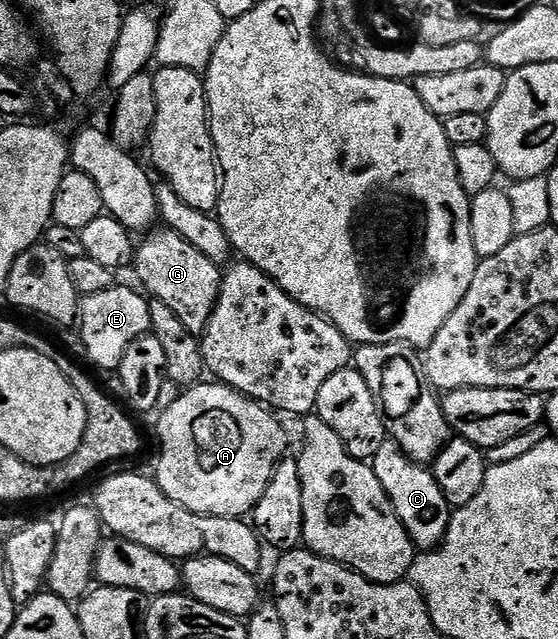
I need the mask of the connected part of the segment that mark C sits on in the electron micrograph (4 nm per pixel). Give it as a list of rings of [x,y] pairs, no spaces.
[[[390,438],[378,446],[378,454],[372,456],[370,463],[378,482],[382,482],[382,490],[386,490],[394,514],[398,514],[398,522],[406,526],[406,534],[410,534],[417,549],[440,547],[452,521],[454,509],[446,502],[446,494],[442,494],[442,486],[438,486],[431,467],[416,464]]]

